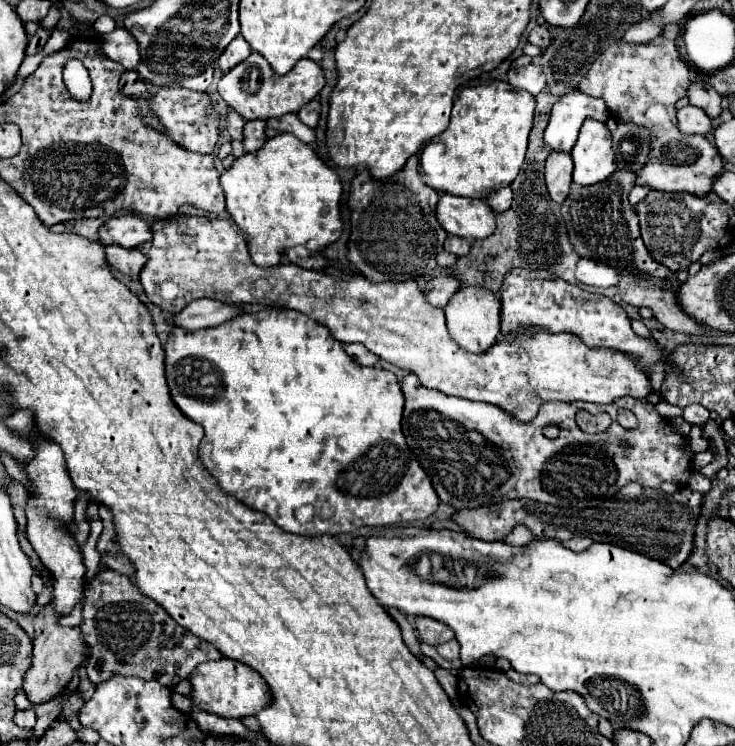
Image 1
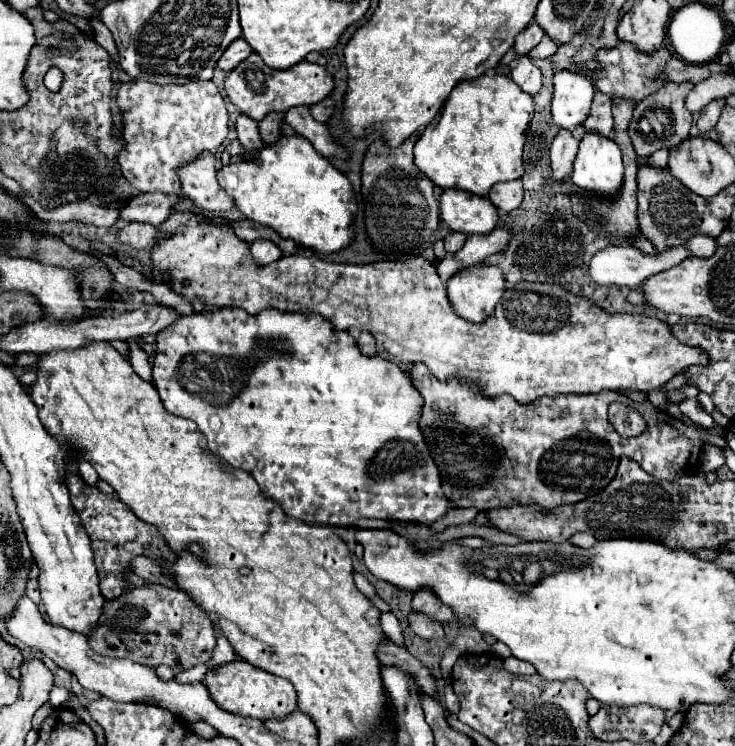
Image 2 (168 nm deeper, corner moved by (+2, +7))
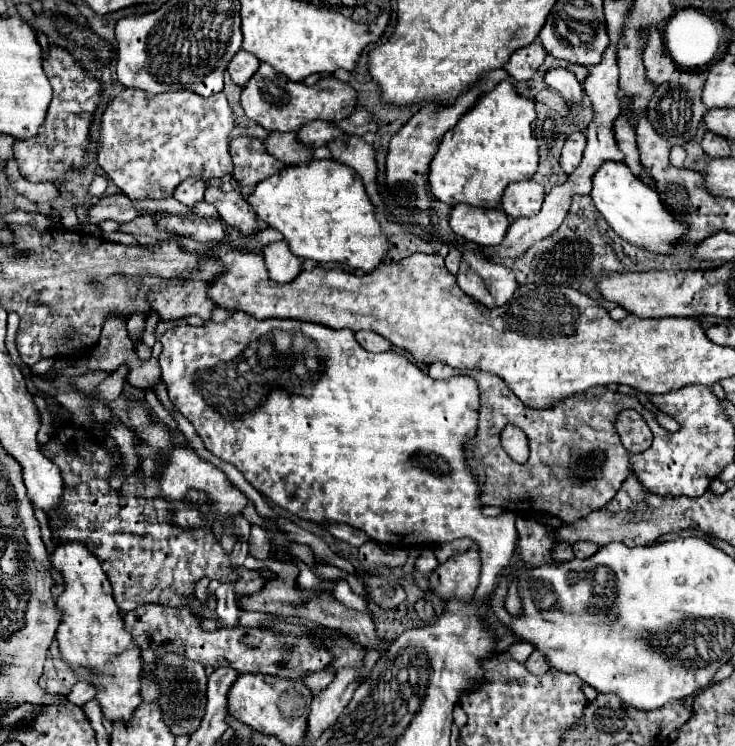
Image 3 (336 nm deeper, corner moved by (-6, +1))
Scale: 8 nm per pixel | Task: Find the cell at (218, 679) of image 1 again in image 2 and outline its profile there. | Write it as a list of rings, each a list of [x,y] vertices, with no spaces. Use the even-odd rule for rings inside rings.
[[[233,660],[219,668],[207,670],[205,684],[209,688],[213,702],[231,714],[259,718],[265,722],[265,720],[281,720],[281,716],[289,716],[293,710],[297,710],[295,688],[293,684],[289,684],[289,680],[277,678],[261,668],[251,666],[245,660]]]

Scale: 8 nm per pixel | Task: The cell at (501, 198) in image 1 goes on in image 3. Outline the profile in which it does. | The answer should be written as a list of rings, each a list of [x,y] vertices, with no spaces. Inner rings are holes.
[[[515,182],[509,184],[503,192],[501,207],[511,218],[521,216],[535,216],[541,210],[541,202],[545,198],[543,186],[537,182]]]

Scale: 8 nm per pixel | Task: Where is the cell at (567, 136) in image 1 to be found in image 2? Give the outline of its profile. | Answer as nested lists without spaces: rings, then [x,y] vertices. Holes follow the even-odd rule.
[[[559,70],[553,74],[553,88],[553,122],[567,130],[581,126],[593,100],[591,82],[575,72]]]

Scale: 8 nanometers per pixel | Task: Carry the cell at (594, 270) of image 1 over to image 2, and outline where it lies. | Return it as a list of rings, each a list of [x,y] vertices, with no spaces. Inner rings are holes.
[[[693,236],[693,240],[687,240],[687,244],[681,244],[677,248],[669,248],[663,252],[655,250],[653,254],[645,254],[633,246],[609,246],[593,256],[591,266],[589,266],[589,274],[591,274],[593,282],[597,282],[597,284],[619,284],[619,286],[639,288],[647,276],[663,272],[671,266],[677,266],[685,258],[691,258],[691,256],[709,258],[709,256],[713,256],[715,250],[717,250],[717,240],[713,236]]]

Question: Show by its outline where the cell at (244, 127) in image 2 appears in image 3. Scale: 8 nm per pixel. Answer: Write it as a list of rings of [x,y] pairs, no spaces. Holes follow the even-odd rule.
[[[293,132],[269,134],[267,138],[263,138],[263,146],[265,146],[267,154],[271,154],[273,158],[277,158],[285,164],[301,164],[301,162],[311,160],[311,152],[297,142]]]

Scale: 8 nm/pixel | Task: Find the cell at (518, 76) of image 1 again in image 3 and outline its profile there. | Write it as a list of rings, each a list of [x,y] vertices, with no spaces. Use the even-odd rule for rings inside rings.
[[[545,88],[545,90],[541,90],[537,96],[535,96],[535,102],[541,102],[541,104],[547,104],[547,106],[551,106],[551,108],[555,108],[557,112],[561,112],[563,116],[569,112],[569,108],[565,106],[565,102],[563,102],[563,98],[555,92],[555,90],[551,90],[551,88]]]

